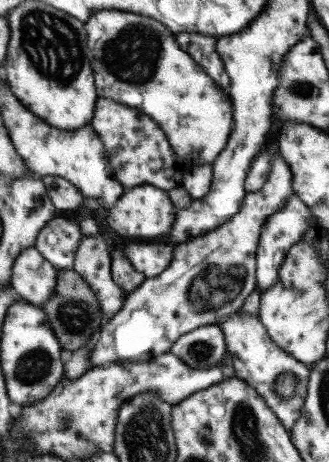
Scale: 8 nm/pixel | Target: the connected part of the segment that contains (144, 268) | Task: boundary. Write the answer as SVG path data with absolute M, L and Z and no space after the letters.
M125 244L122 248L125 259L144 278L159 275L171 262L172 246L157 244Z

